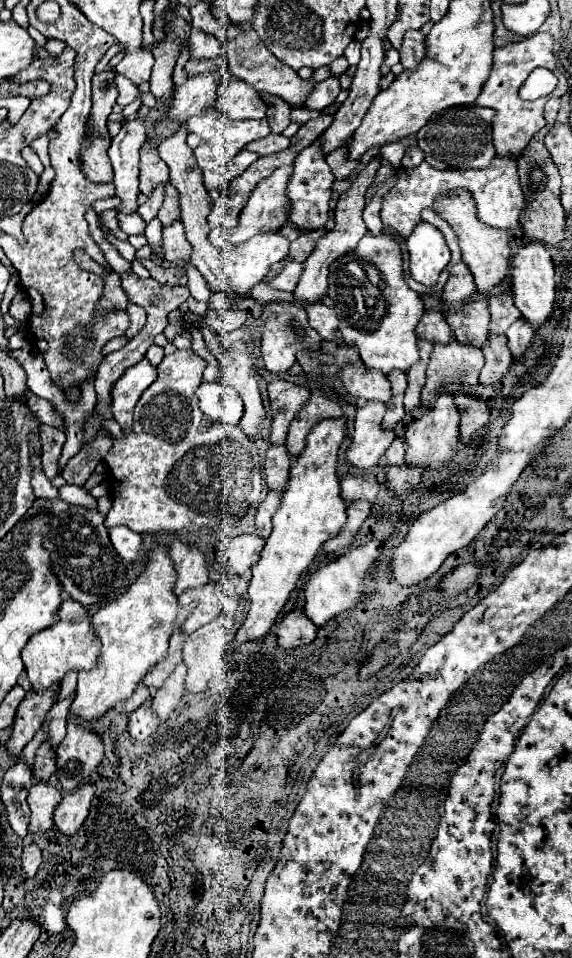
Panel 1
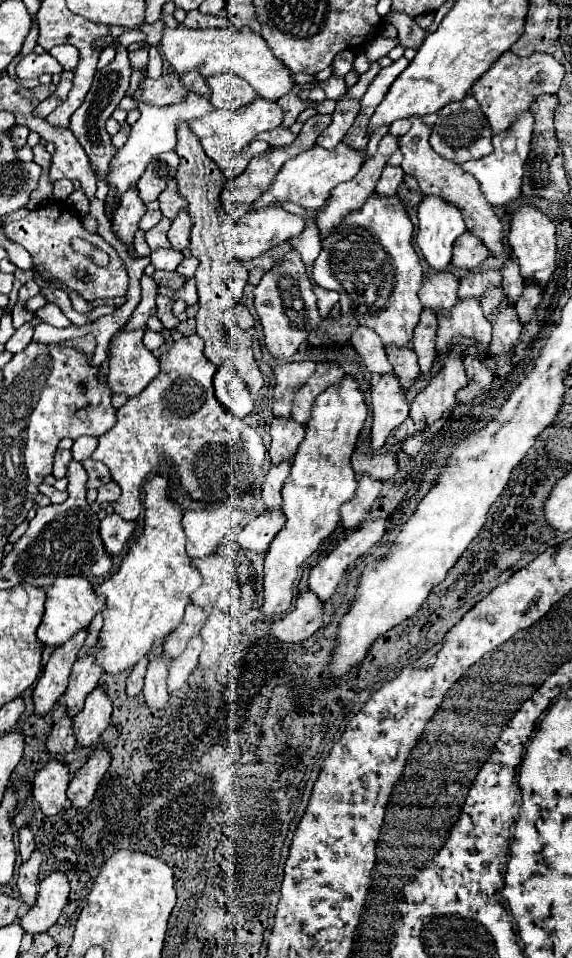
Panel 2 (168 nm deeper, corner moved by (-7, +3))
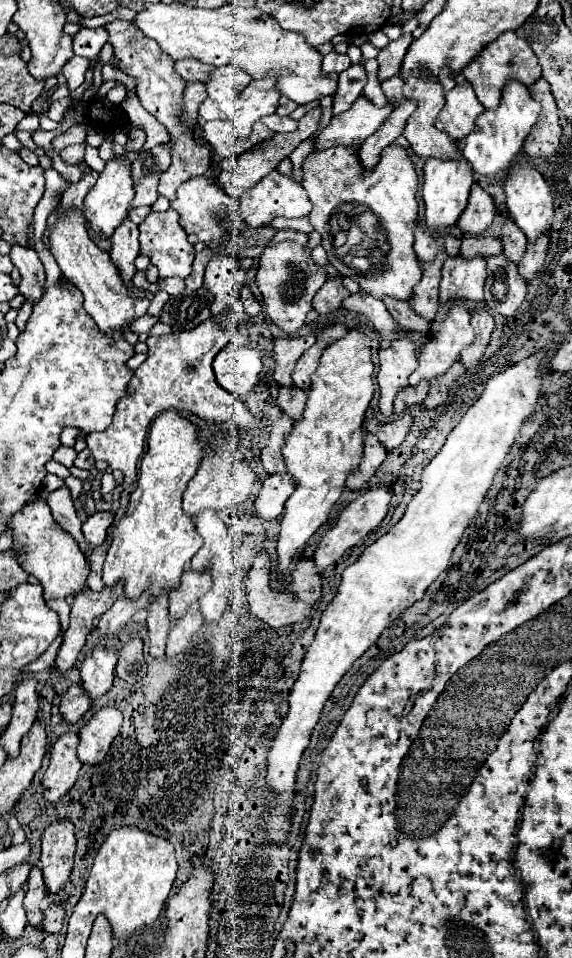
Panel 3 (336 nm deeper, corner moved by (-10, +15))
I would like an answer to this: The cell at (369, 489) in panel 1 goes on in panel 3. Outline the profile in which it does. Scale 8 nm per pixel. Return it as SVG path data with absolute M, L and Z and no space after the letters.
M408 414L402 416L402 418L390 420L390 422L378 422L376 418L366 418L364 424L362 424L364 432L378 436L378 440L384 444L384 448L388 452L404 442L410 426L412 426L412 418Z

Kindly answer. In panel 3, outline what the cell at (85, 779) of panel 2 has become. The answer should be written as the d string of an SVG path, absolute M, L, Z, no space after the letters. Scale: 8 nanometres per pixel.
M116 708L98 710L90 722L80 730L78 758L82 764L94 766L104 760L112 740L118 736L122 726L122 714Z

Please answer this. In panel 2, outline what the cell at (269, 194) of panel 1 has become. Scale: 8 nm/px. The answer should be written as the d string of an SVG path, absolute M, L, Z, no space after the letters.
M339 142L335 146L335 150L327 150L323 146L313 146L305 152L301 152L299 156L287 160L283 164L281 172L277 174L275 182L267 190L267 194L263 194L251 208L261 208L267 204L279 204L281 200L291 200L291 202L297 202L299 206L303 206L307 210L319 210L327 202L331 190L337 184L349 182L359 172L365 158L367 158L365 150L353 150L345 142Z

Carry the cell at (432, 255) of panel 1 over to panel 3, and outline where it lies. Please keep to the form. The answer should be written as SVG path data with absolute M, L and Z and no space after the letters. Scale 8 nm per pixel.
M428 158L424 166L424 204L426 204L426 228L438 236L444 234L448 228L456 224L460 214L466 208L468 196L470 196L470 186L474 182L474 170L470 168L470 162L454 162L454 160L438 160L438 158Z

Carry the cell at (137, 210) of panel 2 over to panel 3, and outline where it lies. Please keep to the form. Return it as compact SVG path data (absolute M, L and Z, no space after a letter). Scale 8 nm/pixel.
M126 216L126 220L122 220L122 224L116 228L116 232L112 236L110 258L116 264L116 268L120 270L122 280L130 288L130 292L134 296L144 296L144 290L134 288L134 284L130 282L132 276L136 274L134 260L136 260L138 252L140 252L140 248L138 248L138 226Z

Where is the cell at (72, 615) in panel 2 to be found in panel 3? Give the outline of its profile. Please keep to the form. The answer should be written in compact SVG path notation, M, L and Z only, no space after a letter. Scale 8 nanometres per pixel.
M44 500L26 504L22 512L12 516L8 528L14 530L14 546L20 552L18 562L28 574L38 578L38 582L44 588L44 600L50 598L70 600L78 596L78 592L88 590L86 580L90 576L90 562L78 548L78 542L54 522L50 508Z

